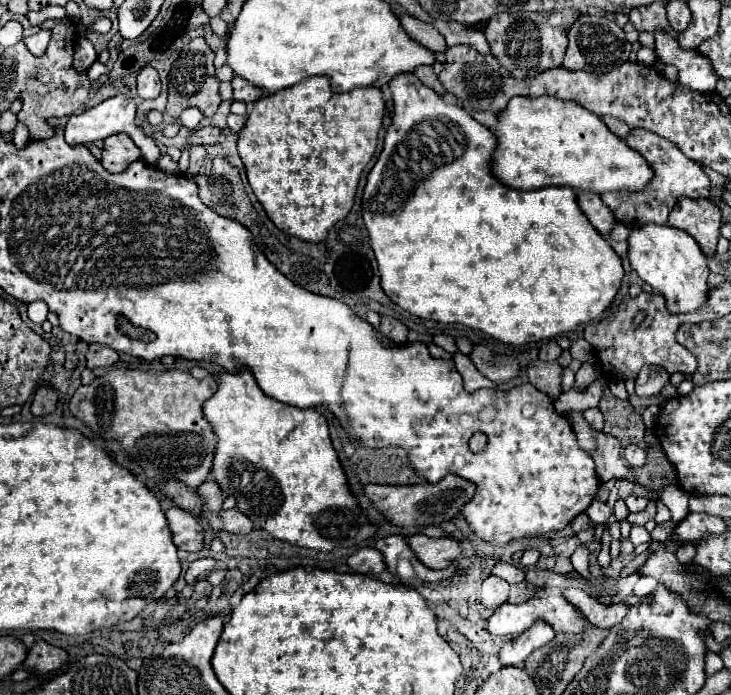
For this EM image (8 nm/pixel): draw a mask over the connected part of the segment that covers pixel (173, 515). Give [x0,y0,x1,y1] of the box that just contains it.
[166,507,204,551]

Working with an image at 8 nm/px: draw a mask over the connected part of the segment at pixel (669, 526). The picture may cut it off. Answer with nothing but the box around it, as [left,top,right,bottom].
[650,521,676,542]

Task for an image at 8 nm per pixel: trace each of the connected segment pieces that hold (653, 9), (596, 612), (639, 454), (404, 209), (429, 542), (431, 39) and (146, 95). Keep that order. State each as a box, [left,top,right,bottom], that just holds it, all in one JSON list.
[[628,3,678,39],[562,587,628,629],[626,445,646,467],[362,73,624,345],[408,533,460,569],[400,15,446,51],[138,65,160,99]]

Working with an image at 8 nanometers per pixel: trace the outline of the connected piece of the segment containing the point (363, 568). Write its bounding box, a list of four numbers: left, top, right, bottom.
[346,547,386,575]

